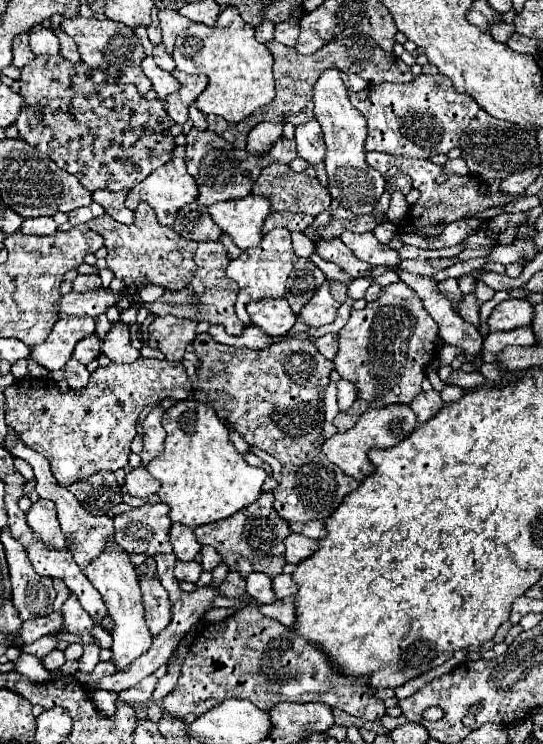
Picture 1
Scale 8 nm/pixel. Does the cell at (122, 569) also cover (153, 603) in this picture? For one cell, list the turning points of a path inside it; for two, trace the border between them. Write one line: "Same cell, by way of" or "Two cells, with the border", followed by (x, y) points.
Two cells, with the border (139, 577), (139, 585), (141, 588), (143, 598), (146, 624), (148, 625), (148, 630), (150, 631), (150, 634), (152, 634), (153, 637)

